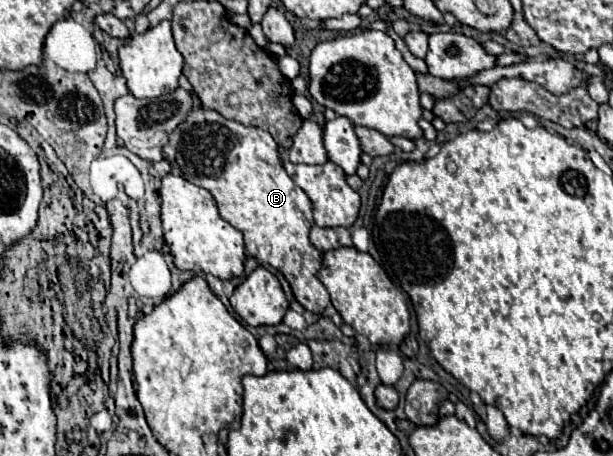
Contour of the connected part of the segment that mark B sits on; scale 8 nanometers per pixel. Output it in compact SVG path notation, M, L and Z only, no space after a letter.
M193 108L169 134L163 156L169 160L173 174L211 192L221 218L241 230L249 256L281 270L297 302L309 312L323 314L331 300L317 278L323 256L309 242L309 230L315 224L313 206L283 170L277 142L267 130L243 126L215 110Z

